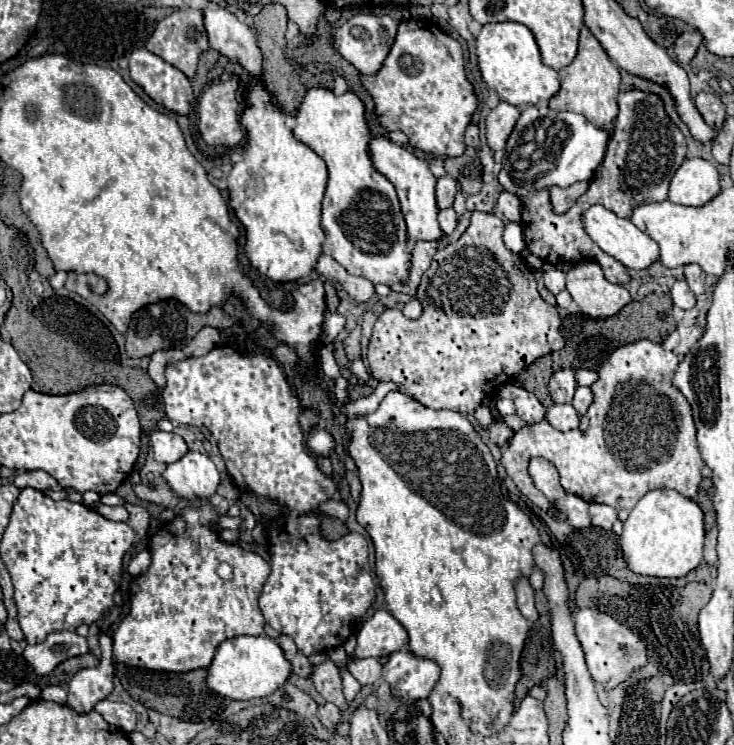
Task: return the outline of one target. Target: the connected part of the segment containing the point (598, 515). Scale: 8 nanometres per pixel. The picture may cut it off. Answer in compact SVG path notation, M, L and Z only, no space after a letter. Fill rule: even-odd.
M590 504L590 520L592 520L592 526L596 528L602 528L602 530L610 530L612 524L616 522L616 510L612 506L606 506L606 504Z

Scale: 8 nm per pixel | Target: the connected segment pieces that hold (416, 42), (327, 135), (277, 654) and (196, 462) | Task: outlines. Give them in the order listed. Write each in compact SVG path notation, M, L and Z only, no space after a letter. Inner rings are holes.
M414 19L400 22L390 54L386 56L378 74L372 74L372 76L360 74L360 80L374 100L378 122L388 132L402 130L408 136L410 146L422 152L434 154L434 156L462 156L464 154L464 148L466 148L464 130L470 124L472 114L476 110L476 94L474 94L472 84L466 78L464 52L462 52L460 42L444 34L437 25L428 23L426 20Z
M324 88L308 90L296 114L294 136L302 144L312 148L328 166L328 188L322 202L322 228L328 232L328 238L324 242L324 252L332 256L338 264L342 264L350 274L362 276L372 284L392 286L406 280L410 274L410 258L412 258L408 238L406 238L406 222L394 186L372 166L368 154L370 130L364 120L362 100L354 92L334 96L330 90Z
M236 636L226 642L218 644L218 650L208 666L206 684L210 690L214 690L220 696L232 698L232 700L250 700L250 698L266 698L274 690L278 690L290 676L290 662L284 658L282 648L268 636Z
M188 452L178 462L168 464L162 478L172 494L184 500L208 500L220 484L220 474L214 462L200 452Z

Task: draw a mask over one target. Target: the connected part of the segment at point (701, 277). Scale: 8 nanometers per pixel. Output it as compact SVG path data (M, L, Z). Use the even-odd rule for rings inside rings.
M688 264L684 266L684 276L686 276L686 282L690 286L690 290L698 296L702 292L706 292L706 272L698 266L698 264Z

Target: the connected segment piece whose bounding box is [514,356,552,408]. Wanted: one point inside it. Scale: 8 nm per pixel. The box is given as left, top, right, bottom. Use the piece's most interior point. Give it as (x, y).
(535, 378)

